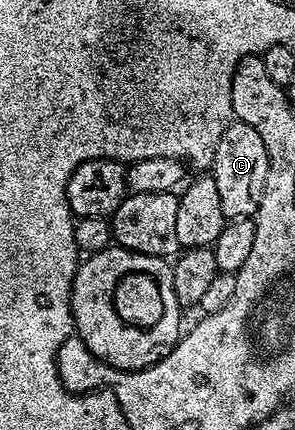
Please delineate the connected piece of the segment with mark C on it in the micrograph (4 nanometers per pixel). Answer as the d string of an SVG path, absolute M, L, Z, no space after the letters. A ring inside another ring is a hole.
M235 119L226 127L224 134L220 134L220 142L216 142L214 160L208 169L209 175L213 176L216 182L216 190L220 193L220 210L224 210L227 221L253 217L257 213L258 207L262 203L262 195L268 190L266 179L269 169L270 157L266 153L264 138L260 138L260 134L256 134L256 130L252 130L252 126Z

